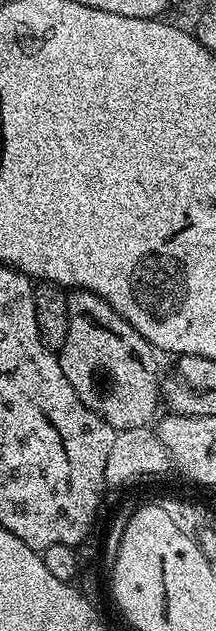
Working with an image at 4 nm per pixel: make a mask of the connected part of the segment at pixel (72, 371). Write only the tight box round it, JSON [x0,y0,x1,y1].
[57,290,161,432]

